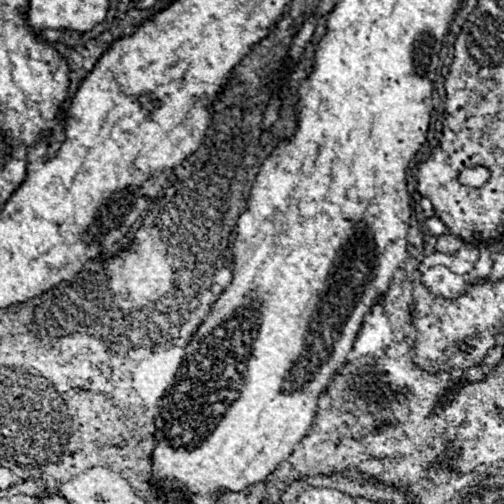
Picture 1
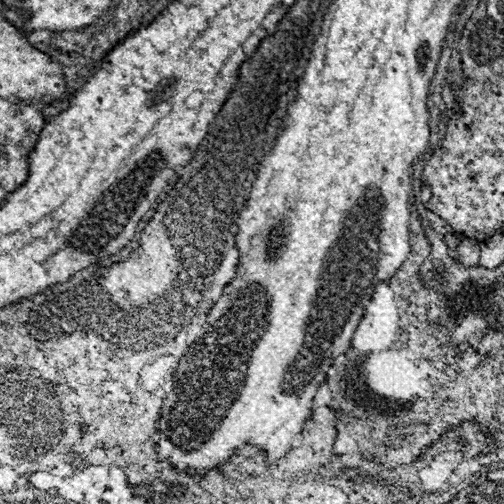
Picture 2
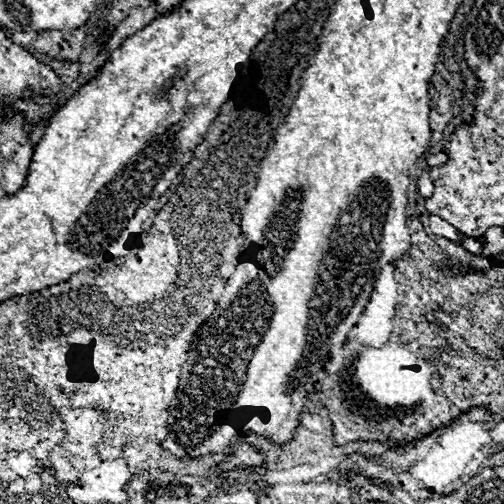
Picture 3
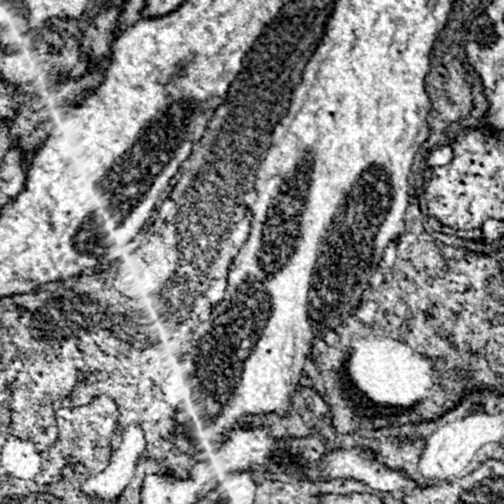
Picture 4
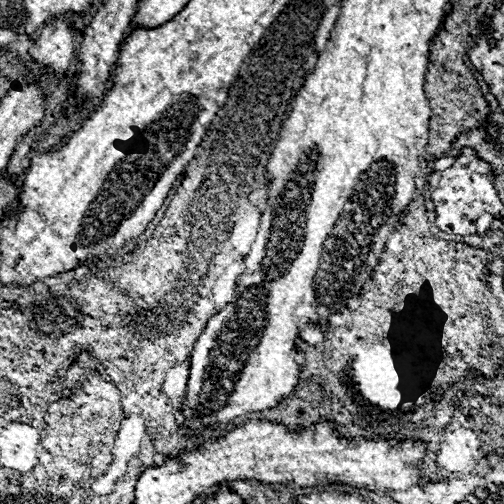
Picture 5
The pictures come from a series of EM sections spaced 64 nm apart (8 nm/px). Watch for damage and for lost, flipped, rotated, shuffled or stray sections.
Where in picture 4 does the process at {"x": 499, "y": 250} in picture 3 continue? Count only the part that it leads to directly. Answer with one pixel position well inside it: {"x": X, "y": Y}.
{"x": 493, "y": 229}

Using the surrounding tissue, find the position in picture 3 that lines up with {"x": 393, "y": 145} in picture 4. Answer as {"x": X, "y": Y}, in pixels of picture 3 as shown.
{"x": 395, "y": 149}

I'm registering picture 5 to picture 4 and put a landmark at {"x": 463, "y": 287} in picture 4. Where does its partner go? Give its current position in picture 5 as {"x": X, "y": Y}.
{"x": 465, "y": 291}

